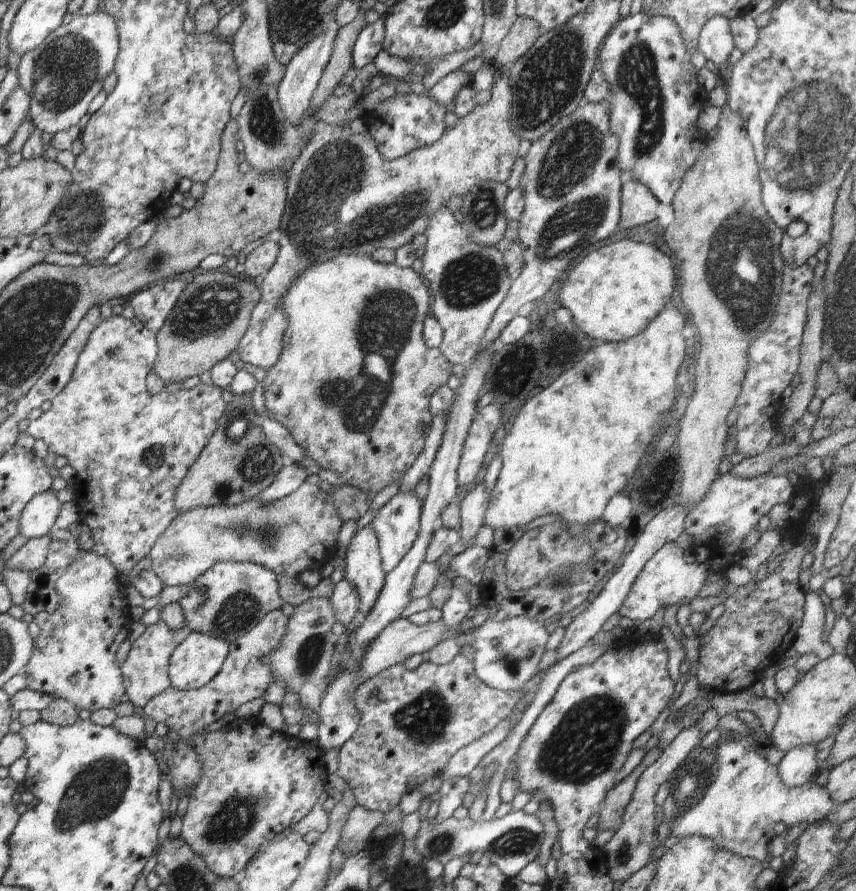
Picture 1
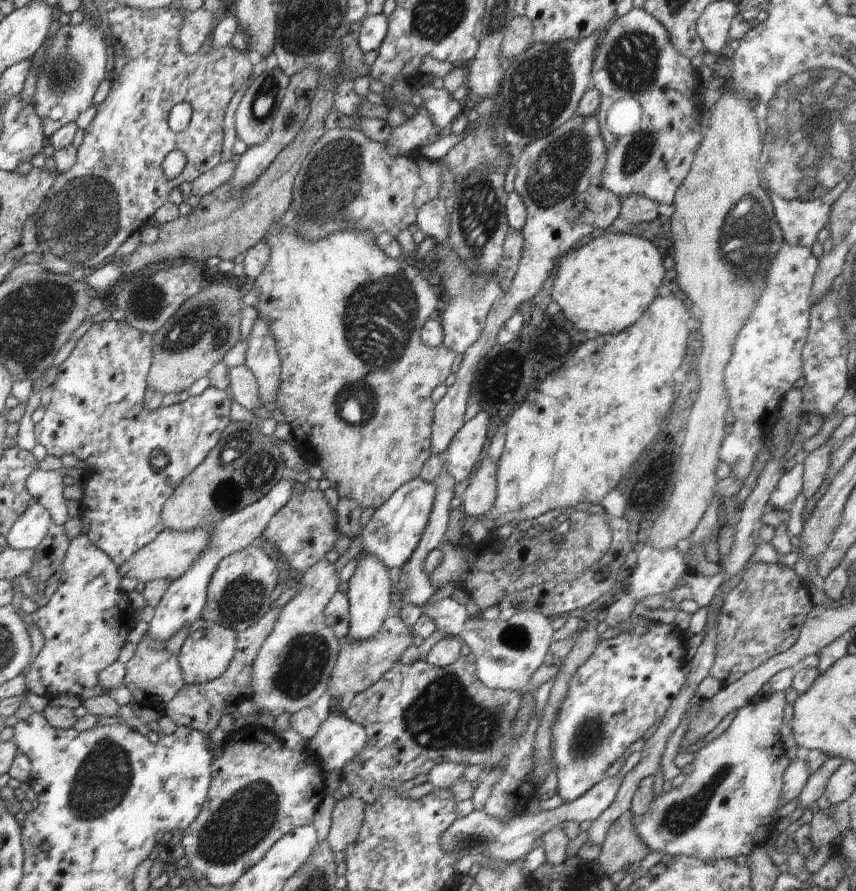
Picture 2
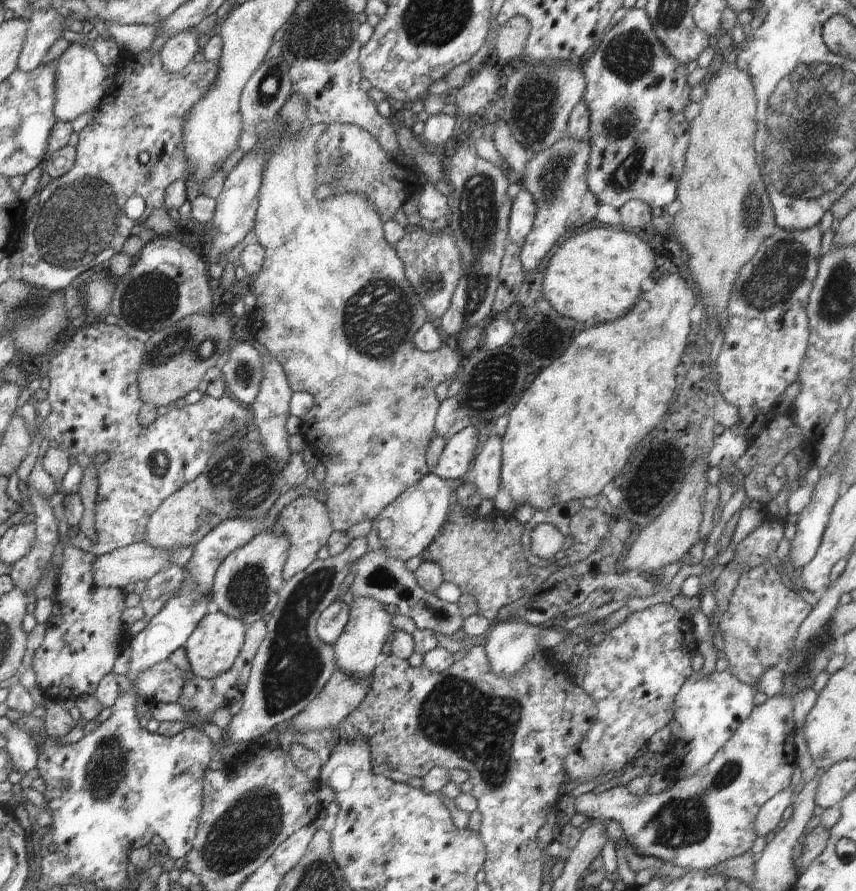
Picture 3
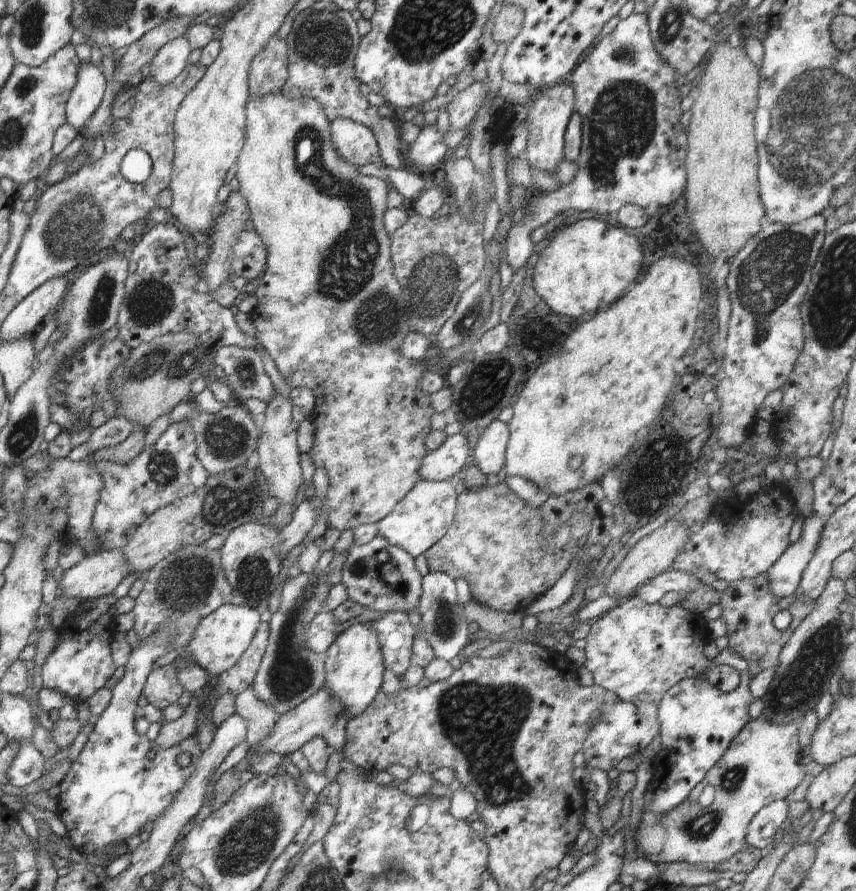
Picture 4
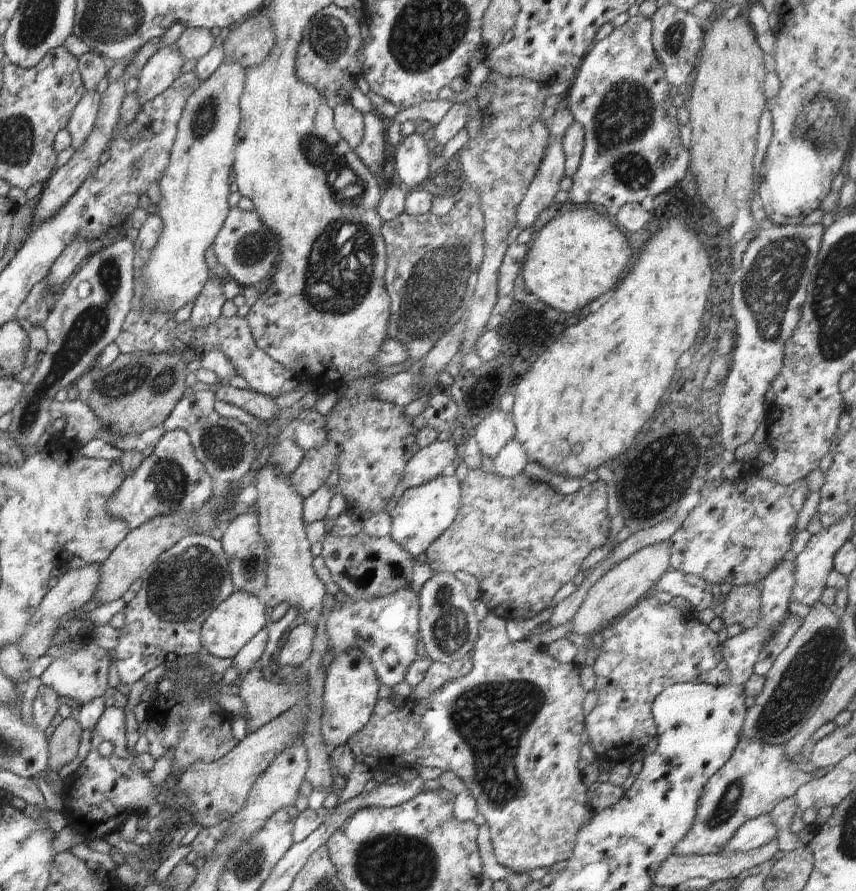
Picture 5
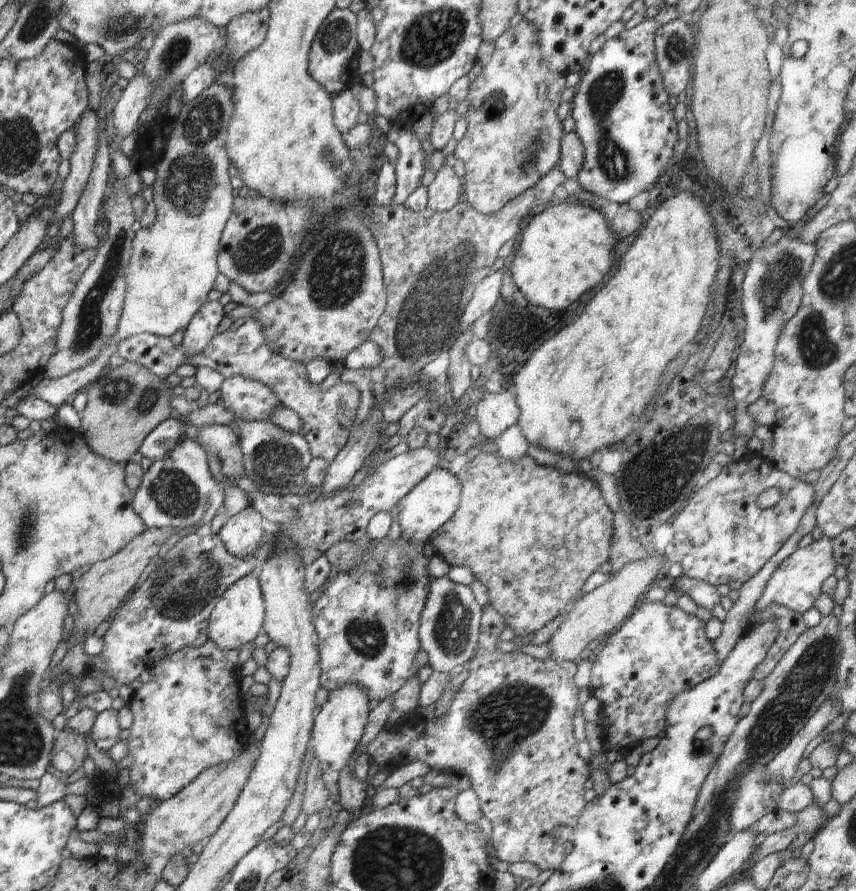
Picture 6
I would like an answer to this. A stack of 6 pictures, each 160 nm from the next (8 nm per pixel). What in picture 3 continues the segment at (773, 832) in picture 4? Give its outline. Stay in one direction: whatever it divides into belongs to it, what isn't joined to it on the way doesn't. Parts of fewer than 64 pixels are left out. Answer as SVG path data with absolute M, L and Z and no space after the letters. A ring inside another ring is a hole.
M786 788L768 800L754 822L754 832L758 838L764 838L773 831L778 830L778 824L782 821L784 811L788 806L793 805L792 790Z

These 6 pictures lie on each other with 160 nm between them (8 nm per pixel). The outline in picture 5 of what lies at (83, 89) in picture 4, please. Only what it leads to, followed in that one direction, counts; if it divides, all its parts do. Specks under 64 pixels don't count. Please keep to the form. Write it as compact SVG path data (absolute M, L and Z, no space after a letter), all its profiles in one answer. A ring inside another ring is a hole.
M97 91L88 92L82 96L82 100L78 102L78 106L74 108L72 116L70 116L67 126L72 140L72 148L78 150L86 138L90 136L94 124L96 124L99 105L101 104L101 94Z

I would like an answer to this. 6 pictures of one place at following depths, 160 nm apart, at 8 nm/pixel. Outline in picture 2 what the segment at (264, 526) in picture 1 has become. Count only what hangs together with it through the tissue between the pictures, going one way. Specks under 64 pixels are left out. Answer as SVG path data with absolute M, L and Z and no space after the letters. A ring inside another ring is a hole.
M307 488L302 494L295 493L292 499L270 520L259 540L266 540L272 547L280 550L288 558L289 566L294 572L303 574L332 551L332 546L340 533L338 522L330 504L320 490ZM196 528L196 530L188 530L188 532L174 532L174 530L164 530L150 544L140 548L132 561L124 564L120 568L122 576L128 576L138 580L140 583L148 583L157 579L177 580L186 574L186 570L190 570L190 566L200 558L200 554L208 548L210 544L210 532L206 528Z

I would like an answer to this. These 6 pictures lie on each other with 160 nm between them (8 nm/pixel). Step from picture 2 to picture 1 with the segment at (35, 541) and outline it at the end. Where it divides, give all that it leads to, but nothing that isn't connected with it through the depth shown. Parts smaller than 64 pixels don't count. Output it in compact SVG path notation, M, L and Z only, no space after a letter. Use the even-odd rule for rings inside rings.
M52 490L35 494L19 518L19 533L33 539L49 534L64 506Z

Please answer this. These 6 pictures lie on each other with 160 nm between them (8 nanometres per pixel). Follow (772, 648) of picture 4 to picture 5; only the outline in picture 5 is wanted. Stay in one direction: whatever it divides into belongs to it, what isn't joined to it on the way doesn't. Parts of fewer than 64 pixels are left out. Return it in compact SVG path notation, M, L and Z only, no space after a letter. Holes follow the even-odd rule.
M760 583L736 586L725 596L724 612L720 618L725 624L740 624L750 630L760 620Z

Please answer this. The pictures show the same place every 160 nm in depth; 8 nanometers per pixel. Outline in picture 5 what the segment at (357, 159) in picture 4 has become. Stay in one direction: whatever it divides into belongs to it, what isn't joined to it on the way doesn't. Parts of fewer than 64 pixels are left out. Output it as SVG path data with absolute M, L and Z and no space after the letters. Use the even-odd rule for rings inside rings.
M349 101L337 105L333 109L333 116L336 130L348 142L348 146L356 151L364 134L363 114Z

